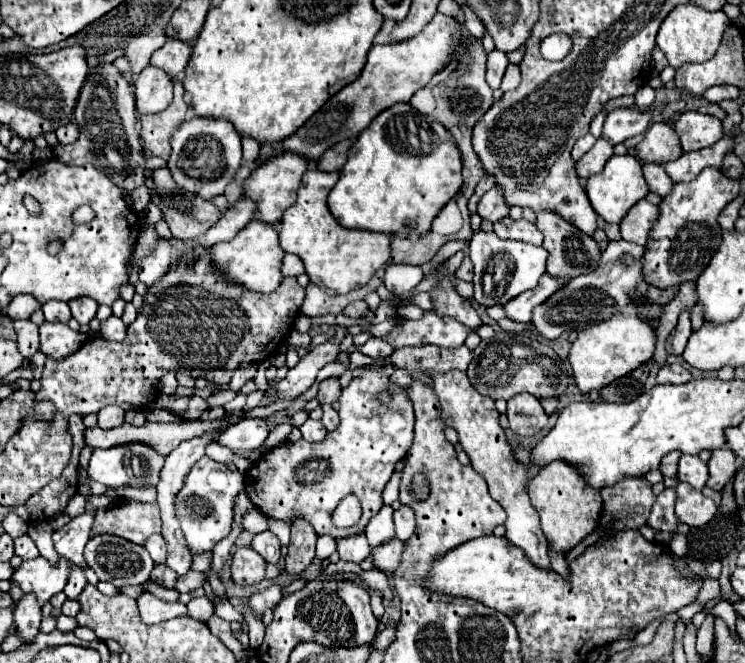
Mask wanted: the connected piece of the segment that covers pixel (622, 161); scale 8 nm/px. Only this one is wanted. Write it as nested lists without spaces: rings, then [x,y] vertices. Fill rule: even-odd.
[[[626,154],[626,156],[612,156],[604,170],[598,174],[598,176],[592,176],[586,184],[586,194],[592,202],[592,208],[606,220],[606,222],[614,222],[618,224],[626,212],[638,202],[642,200],[646,194],[648,194],[648,184],[642,176],[642,164],[638,158]]]

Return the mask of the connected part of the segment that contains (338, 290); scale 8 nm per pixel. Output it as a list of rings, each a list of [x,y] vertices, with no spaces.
[[[310,166],[298,188],[298,200],[290,206],[280,222],[280,246],[284,252],[296,254],[304,266],[310,282],[332,294],[348,294],[364,286],[374,272],[390,258],[390,238],[386,234],[368,230],[350,230],[336,222],[326,204],[326,194],[338,182],[338,172],[322,172]]]

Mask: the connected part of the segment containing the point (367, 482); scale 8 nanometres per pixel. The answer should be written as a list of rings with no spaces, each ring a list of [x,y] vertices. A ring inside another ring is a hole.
[[[362,372],[362,376],[354,378],[340,394],[338,414],[340,428],[328,432],[322,442],[303,444],[301,438],[274,446],[244,474],[246,494],[264,516],[284,520],[288,524],[292,524],[294,518],[302,518],[312,524],[318,536],[326,534],[334,540],[364,532],[370,518],[382,508],[382,490],[390,480],[396,462],[406,456],[414,440],[414,410],[406,400],[406,392],[400,386],[390,384],[390,380],[380,372]],[[382,390],[394,392],[394,400],[388,406],[378,404],[376,400]],[[348,494],[356,494],[360,498],[364,512],[356,526],[336,530],[332,524],[332,512]]]

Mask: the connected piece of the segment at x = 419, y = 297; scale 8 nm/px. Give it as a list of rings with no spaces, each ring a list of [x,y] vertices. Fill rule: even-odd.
[[[422,292],[417,294],[416,296],[413,296],[412,298],[399,301],[395,307],[398,308],[400,305],[408,304],[408,303],[416,304],[424,311],[430,311],[433,309],[433,302],[428,292]]]

